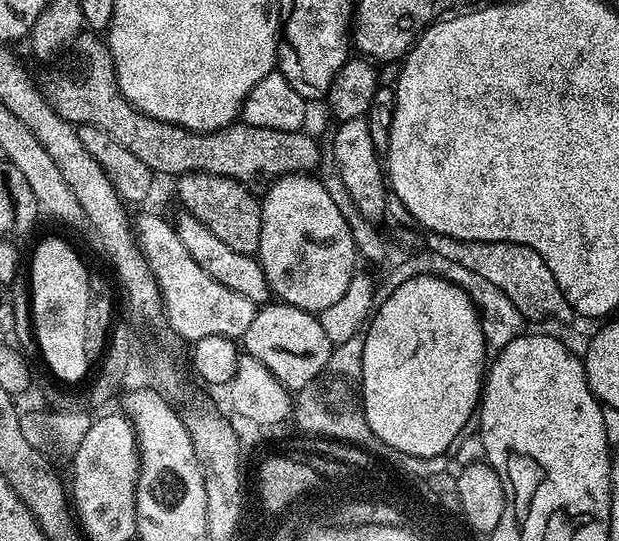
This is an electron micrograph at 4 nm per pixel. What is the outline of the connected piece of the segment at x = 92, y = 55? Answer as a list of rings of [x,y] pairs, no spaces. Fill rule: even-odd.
[[[92,31],[81,32],[78,38],[81,53],[76,57],[76,74],[71,77],[64,73],[61,77],[56,77],[53,81],[48,81],[42,85],[44,98],[52,104],[59,117],[71,121],[73,125],[93,125],[102,127],[126,151],[138,155],[146,167],[152,169],[153,174],[176,173],[213,173],[229,177],[235,181],[240,181],[243,185],[257,187],[265,181],[271,183],[279,180],[288,174],[311,174],[319,166],[322,156],[320,145],[312,137],[307,137],[304,131],[274,131],[270,127],[254,127],[243,123],[233,123],[227,125],[225,129],[219,129],[217,133],[192,133],[189,129],[183,129],[180,125],[171,125],[165,121],[159,121],[153,117],[147,117],[145,113],[140,113],[124,97],[116,82],[116,68],[112,62],[112,56],[108,50],[108,42],[103,36]]]

